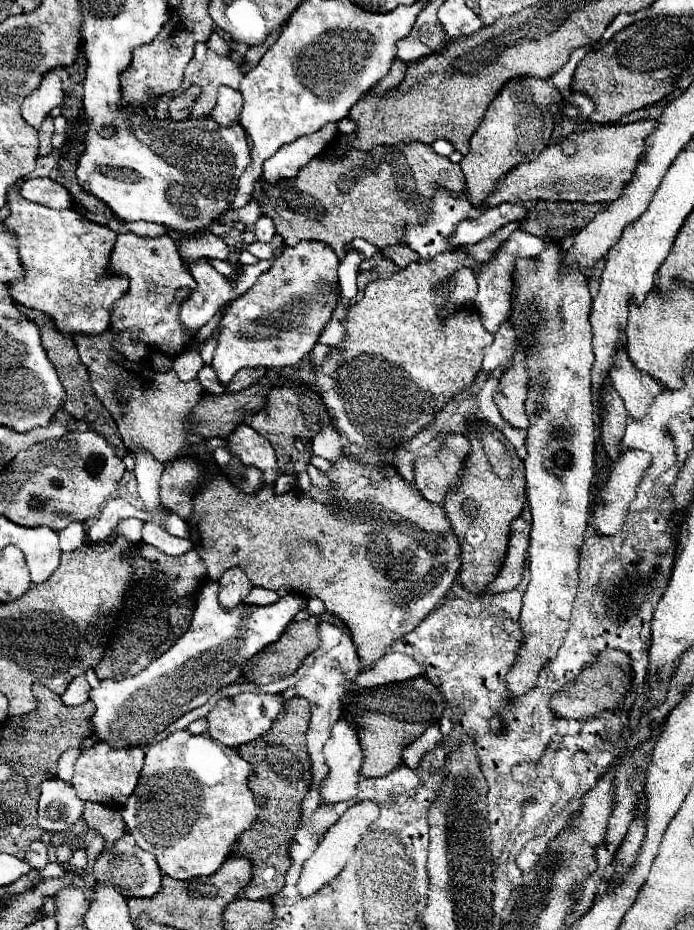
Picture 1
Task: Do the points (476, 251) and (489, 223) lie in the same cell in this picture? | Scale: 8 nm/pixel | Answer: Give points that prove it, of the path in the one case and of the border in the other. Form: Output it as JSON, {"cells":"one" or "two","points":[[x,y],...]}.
{"cells":"two","points":[[469,251],[474,244],[491,236],[496,230],[503,228],[506,224],[518,224]]}

